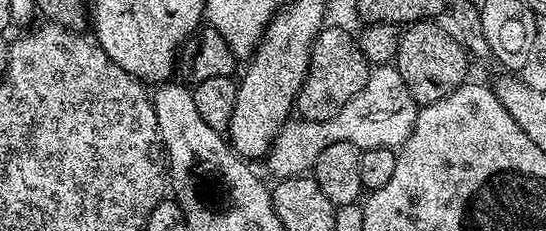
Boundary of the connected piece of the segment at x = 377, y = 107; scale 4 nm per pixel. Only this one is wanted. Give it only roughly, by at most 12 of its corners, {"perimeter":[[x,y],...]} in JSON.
{"perimeter":[[390,63],[335,117],[291,119],[264,164],[313,170],[324,147],[397,150],[420,106]]}

